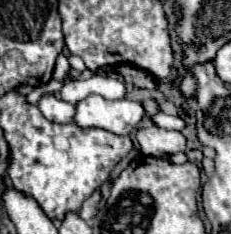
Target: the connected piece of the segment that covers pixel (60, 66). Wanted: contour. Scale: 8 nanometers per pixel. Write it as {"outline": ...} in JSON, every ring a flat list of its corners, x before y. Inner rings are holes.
{"outline":[[61,53,61,55,59,55,59,59,55,61,55,69,53,69,53,77,61,81,61,79,63,79,65,75,69,75,69,63,67,63,67,57,65,57,65,55]]}

